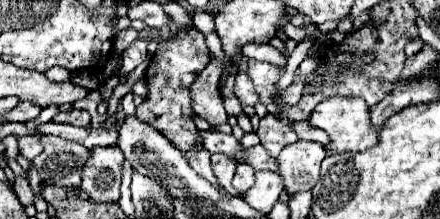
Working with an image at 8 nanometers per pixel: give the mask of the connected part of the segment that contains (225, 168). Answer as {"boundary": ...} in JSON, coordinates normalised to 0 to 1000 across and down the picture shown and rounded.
{"boundary":[[[486,703],[486,712],[477,712],[477,740],[482,740],[482,758],[486,758],[495,840],[500,840],[514,877],[532,877],[532,858],[527,858],[527,804],[532,804],[536,740],[523,731],[523,712],[509,712],[509,703]]]}

